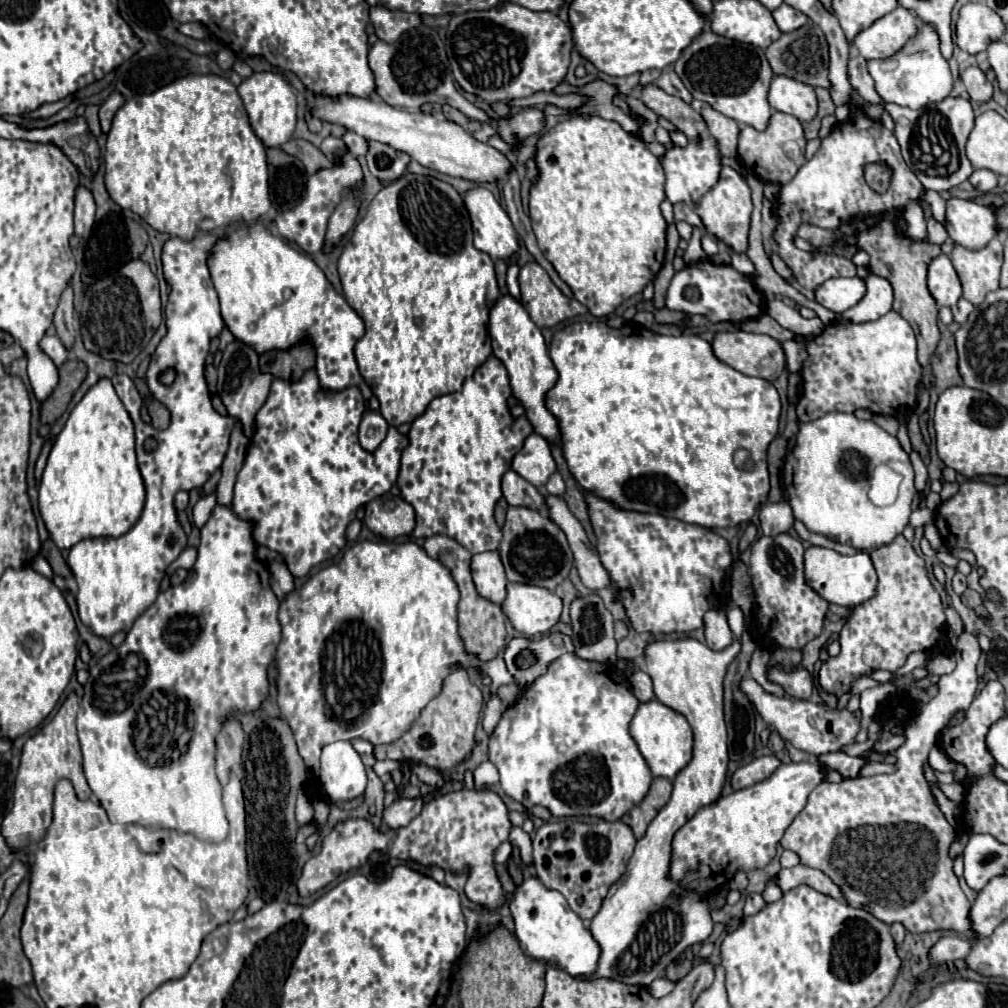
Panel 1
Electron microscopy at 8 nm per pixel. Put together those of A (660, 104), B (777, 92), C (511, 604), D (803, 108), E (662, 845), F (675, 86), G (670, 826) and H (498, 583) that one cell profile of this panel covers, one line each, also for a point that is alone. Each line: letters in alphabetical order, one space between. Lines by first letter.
A
B D
C
E G
F
H

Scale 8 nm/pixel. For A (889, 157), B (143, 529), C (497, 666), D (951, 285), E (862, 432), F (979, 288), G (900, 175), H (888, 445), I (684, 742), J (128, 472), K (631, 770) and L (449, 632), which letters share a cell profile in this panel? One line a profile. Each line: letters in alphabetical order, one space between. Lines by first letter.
A G
B
C L
D
E H
F
I
J
K

